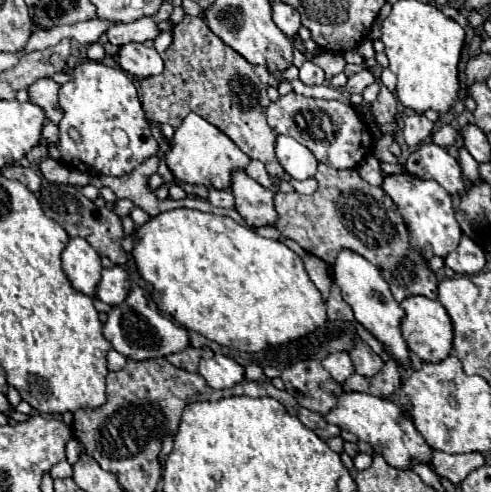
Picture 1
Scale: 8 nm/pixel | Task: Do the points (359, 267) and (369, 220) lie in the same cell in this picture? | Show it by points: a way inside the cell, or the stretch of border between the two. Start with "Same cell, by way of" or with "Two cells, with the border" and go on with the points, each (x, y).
Two cells, with the border (330, 266), (336, 261), (336, 256), (340, 250), (350, 249), (358, 252), (360, 256), (369, 260), (378, 268), (384, 280), (390, 285), (391, 291)

